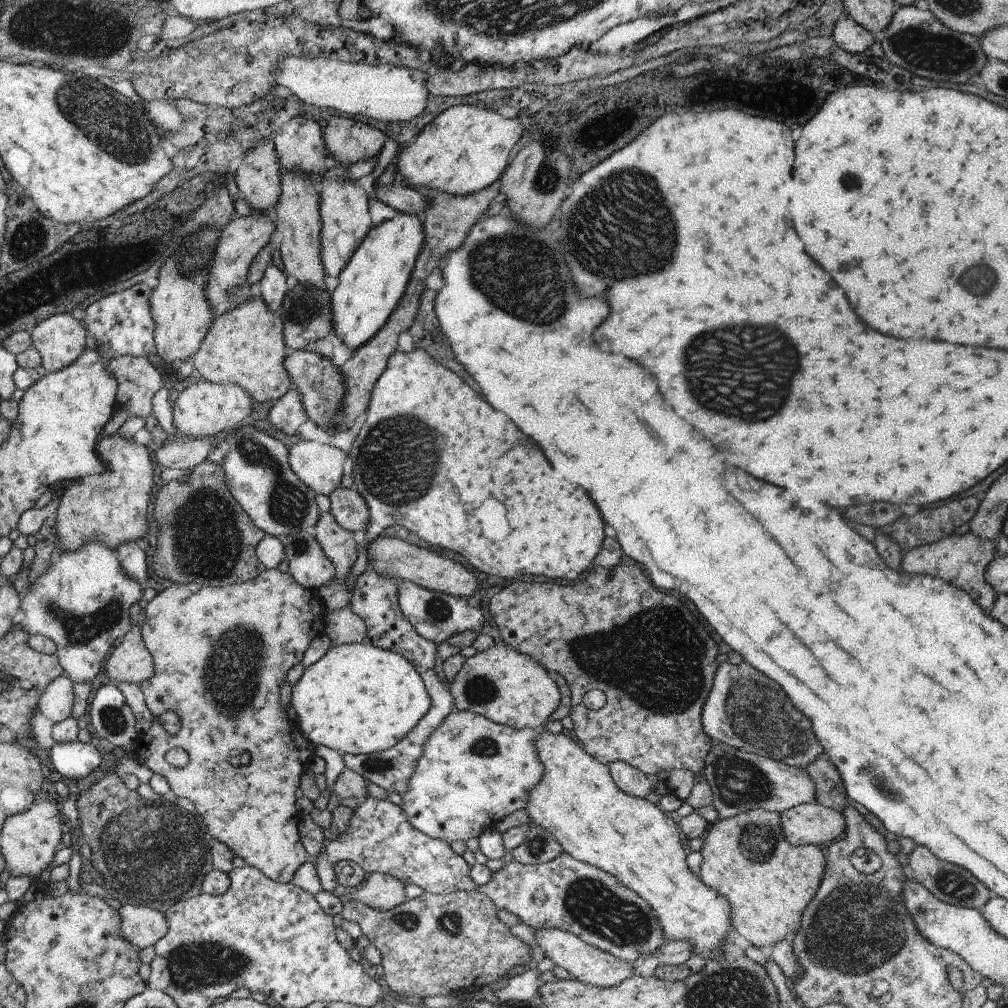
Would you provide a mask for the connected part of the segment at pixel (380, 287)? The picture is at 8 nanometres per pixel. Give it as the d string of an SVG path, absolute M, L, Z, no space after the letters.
M397 212L397 216L391 220L385 220L379 226L371 226L359 248L351 254L347 266L337 276L339 284L331 294L335 322L333 332L353 352L361 348L371 336L375 336L375 332L379 332L387 322L389 314L397 308L415 268L415 260L423 248L423 238L425 234L421 216Z

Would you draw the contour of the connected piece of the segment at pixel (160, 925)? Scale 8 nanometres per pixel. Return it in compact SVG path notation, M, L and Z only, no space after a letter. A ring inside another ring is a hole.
M127 904L117 912L121 916L121 934L139 950L145 946L155 946L167 934L167 916L157 908Z

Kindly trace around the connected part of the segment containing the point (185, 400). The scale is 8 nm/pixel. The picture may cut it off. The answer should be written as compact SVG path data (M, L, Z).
M199 382L189 386L179 394L173 404L173 426L177 430L175 438L215 438L229 430L235 430L241 422L249 420L253 396L239 384L211 384Z

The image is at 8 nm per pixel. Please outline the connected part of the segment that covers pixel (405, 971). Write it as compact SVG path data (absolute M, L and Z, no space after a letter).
M423 892L421 896L413 900L405 900L403 904L395 906L389 912L373 910L371 906L365 906L357 900L343 898L341 908L343 920L351 920L359 926L361 934L369 940L369 946L375 946L381 954L381 968L383 968L383 980L385 984L399 994L401 998L427 998L427 996L449 996L449 994L463 994L467 988L473 988L475 982L489 986L495 984L495 980L509 976L515 966L525 966L529 962L527 946L511 934L511 928L499 922L497 908L491 898L483 894L441 894L435 896L431 892Z

